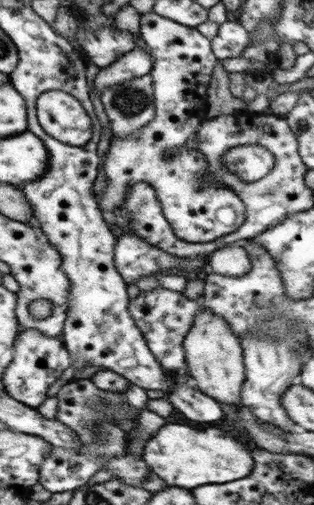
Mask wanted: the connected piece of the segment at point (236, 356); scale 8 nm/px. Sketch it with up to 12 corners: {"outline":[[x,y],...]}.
{"outline":[[203,306],[183,339],[188,374],[240,408],[243,347]]}

